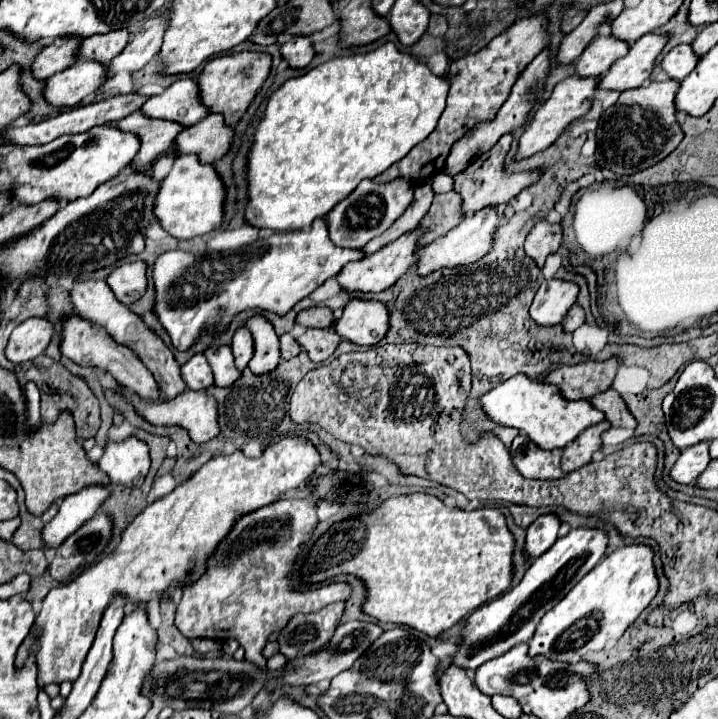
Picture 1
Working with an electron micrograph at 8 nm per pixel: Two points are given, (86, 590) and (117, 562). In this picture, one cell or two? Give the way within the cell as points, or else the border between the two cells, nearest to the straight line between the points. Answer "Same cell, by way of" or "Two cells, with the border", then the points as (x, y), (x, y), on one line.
Same cell, by way of (104, 578)

